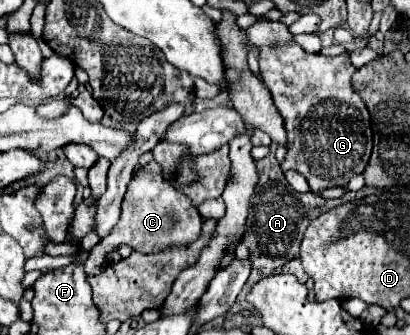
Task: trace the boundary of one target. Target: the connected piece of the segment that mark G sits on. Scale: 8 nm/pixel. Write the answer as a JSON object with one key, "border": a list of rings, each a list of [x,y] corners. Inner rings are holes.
{"border":[[[262,20],[246,28],[246,34],[248,46],[260,48],[260,76],[272,92],[274,104],[288,130],[288,154],[282,170],[298,170],[314,192],[344,186],[362,174],[372,152],[372,128],[370,114],[350,84],[356,68],[348,54],[308,54],[292,42],[282,22]],[[270,44],[278,44],[278,48],[272,50]]]}

